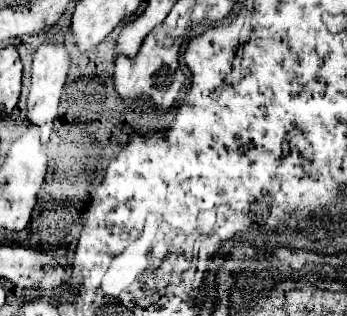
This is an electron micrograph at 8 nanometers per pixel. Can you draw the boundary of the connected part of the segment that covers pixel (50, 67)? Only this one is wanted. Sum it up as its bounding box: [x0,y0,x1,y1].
[26,45,70,143]

